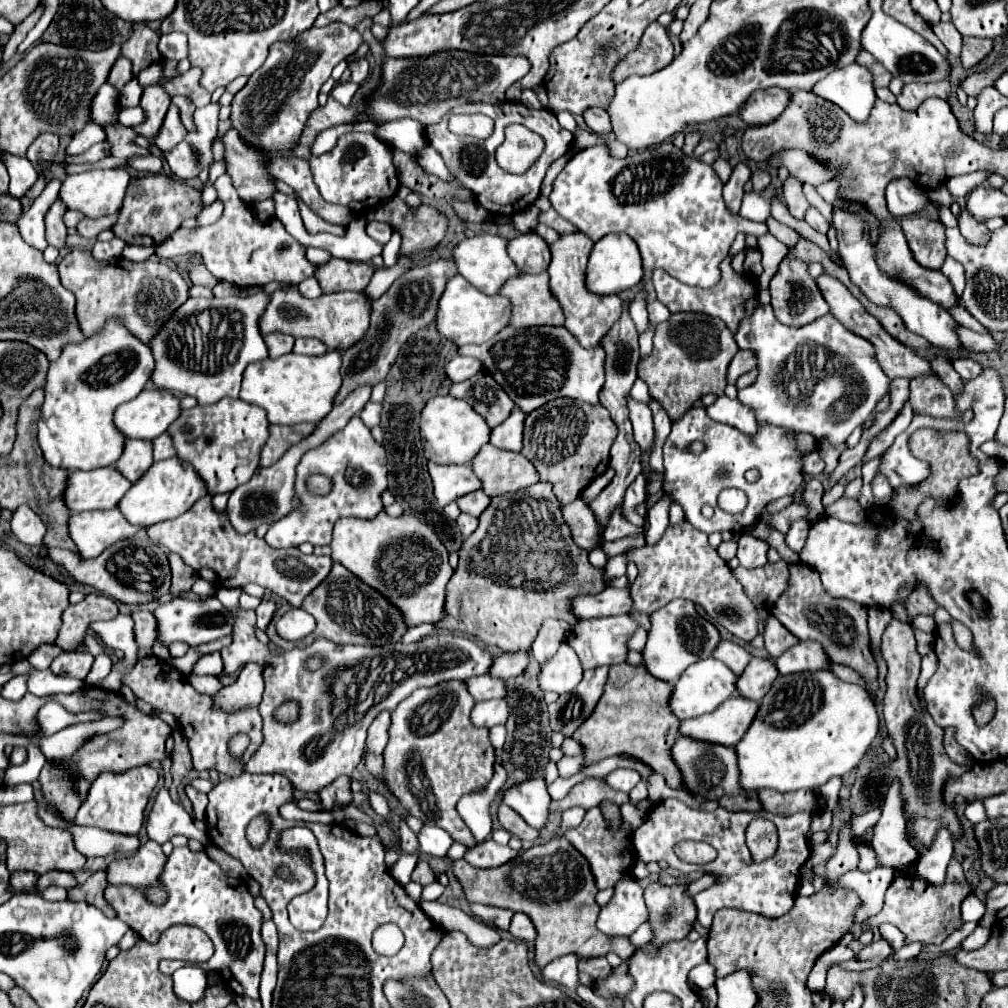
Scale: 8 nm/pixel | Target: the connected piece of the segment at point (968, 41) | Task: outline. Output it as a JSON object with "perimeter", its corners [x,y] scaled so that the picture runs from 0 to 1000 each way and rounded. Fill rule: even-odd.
{"perimeter":[[[956,37],[956,39],[954,39],[952,63],[954,63],[956,68],[964,68],[964,66],[970,64],[982,51],[984,51],[984,39]]]}

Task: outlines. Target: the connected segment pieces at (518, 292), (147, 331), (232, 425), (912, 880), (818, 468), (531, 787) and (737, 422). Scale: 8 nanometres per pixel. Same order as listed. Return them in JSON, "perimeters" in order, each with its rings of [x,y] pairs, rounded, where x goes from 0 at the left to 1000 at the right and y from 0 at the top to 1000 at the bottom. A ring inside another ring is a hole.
{"perimeters":[[[[544,271],[510,273],[496,287],[508,303],[504,324],[524,326],[534,322],[560,322],[560,311],[544,287]]],[[[73,247],[60,259],[58,271],[60,271],[62,283],[65,287],[69,287],[75,295],[75,316],[77,316],[77,322],[79,322],[83,334],[93,332],[103,322],[103,318],[107,314],[115,313],[115,314],[121,314],[125,318],[125,324],[137,336],[147,340],[153,334],[153,330],[157,330],[159,322],[187,297],[187,283],[181,277],[181,273],[173,265],[159,261],[159,259],[151,259],[151,257],[141,259],[141,261],[131,261],[123,255],[115,255],[109,259],[93,259],[87,249]]],[[[218,396],[212,402],[194,402],[181,408],[169,422],[167,430],[173,438],[175,453],[192,463],[196,473],[204,479],[206,491],[220,491],[232,487],[236,481],[248,477],[258,457],[258,443],[266,436],[264,408],[246,402],[238,396]]],[[[944,848],[940,862],[938,862],[938,872],[935,878],[925,878],[917,874],[911,868],[891,868],[883,876],[879,890],[877,890],[877,900],[871,908],[863,910],[857,914],[859,920],[871,920],[875,916],[885,916],[889,918],[901,934],[915,934],[915,936],[927,936],[933,938],[937,932],[940,932],[946,924],[954,922],[956,914],[952,908],[952,898],[960,890],[962,878],[958,874],[958,868],[954,864],[954,858],[948,854]]],[[[806,447],[806,449],[802,449],[802,451],[798,453],[798,465],[800,465],[806,473],[810,473],[810,471],[815,469],[815,465],[817,465],[817,457],[813,455],[813,451],[812,451],[810,447]]],[[[526,773],[518,775],[518,779],[504,781],[498,789],[498,797],[510,803],[530,822],[538,822],[544,813],[546,789],[538,773]]],[[[716,392],[708,398],[708,402],[700,405],[700,409],[708,418],[728,422],[730,426],[742,430],[744,434],[748,434],[750,430],[748,410],[740,402],[736,402],[732,396],[722,396],[720,392]]]]}

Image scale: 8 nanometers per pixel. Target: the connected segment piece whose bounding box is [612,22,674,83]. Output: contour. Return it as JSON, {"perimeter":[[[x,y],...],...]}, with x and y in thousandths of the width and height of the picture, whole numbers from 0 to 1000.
{"perimeter":[[[653,22],[646,23],[639,31],[635,45],[631,51],[627,51],[623,57],[615,61],[615,64],[609,70],[609,82],[615,82],[623,74],[645,74],[669,59],[669,45],[663,37],[661,27]]]}

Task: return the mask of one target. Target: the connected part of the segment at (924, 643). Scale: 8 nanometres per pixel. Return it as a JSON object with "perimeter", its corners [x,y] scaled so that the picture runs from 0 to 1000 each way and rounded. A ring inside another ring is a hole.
{"perimeter":[[[908,624],[908,633],[910,638],[910,646],[913,650],[919,650],[925,644],[927,638],[927,630]]]}

